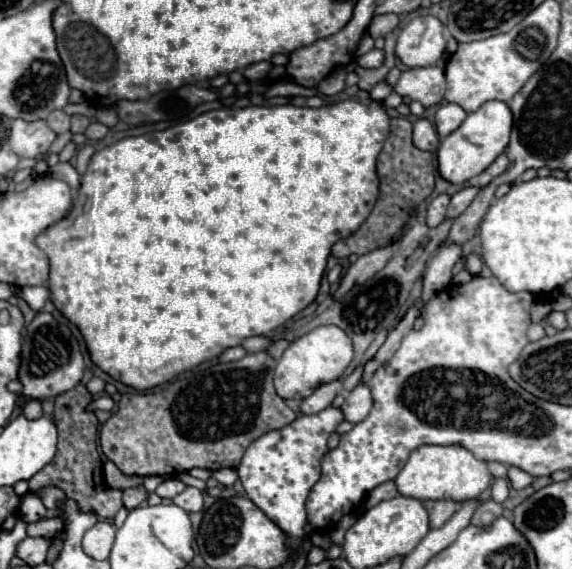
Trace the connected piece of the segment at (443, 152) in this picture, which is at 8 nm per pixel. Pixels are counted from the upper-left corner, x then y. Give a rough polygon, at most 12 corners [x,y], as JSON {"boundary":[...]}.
{"boundary":[[483,103],[437,149],[439,175],[463,185],[509,143],[511,109]]}

